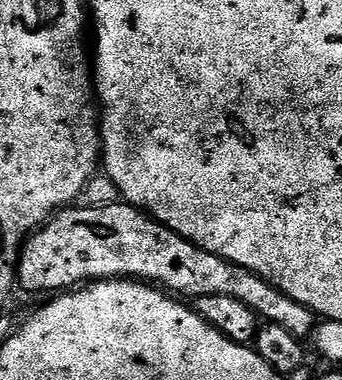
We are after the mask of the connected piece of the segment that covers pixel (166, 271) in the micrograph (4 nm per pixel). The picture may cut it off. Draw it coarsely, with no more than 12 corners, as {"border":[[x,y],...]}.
{"border":[[126,203],[61,209],[19,250],[55,295],[138,279],[229,295],[310,338],[312,309]]}

